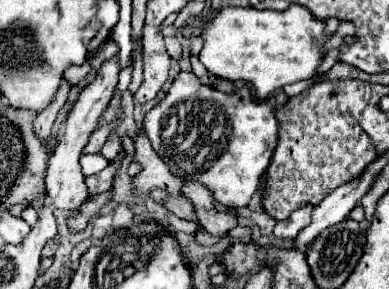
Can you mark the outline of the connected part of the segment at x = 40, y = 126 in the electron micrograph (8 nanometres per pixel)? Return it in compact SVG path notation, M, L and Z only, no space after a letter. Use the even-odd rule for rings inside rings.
M63 80L61 88L59 88L59 92L57 92L57 96L55 96L55 100L51 102L51 106L45 108L41 114L37 114L37 118L35 118L35 122L33 122L33 132L37 134L37 138L41 138L41 140L49 138L51 128L53 128L53 122L55 122L55 118L57 118L57 112L59 112L59 110L63 108L63 104L67 102L69 88L71 88L69 82Z

